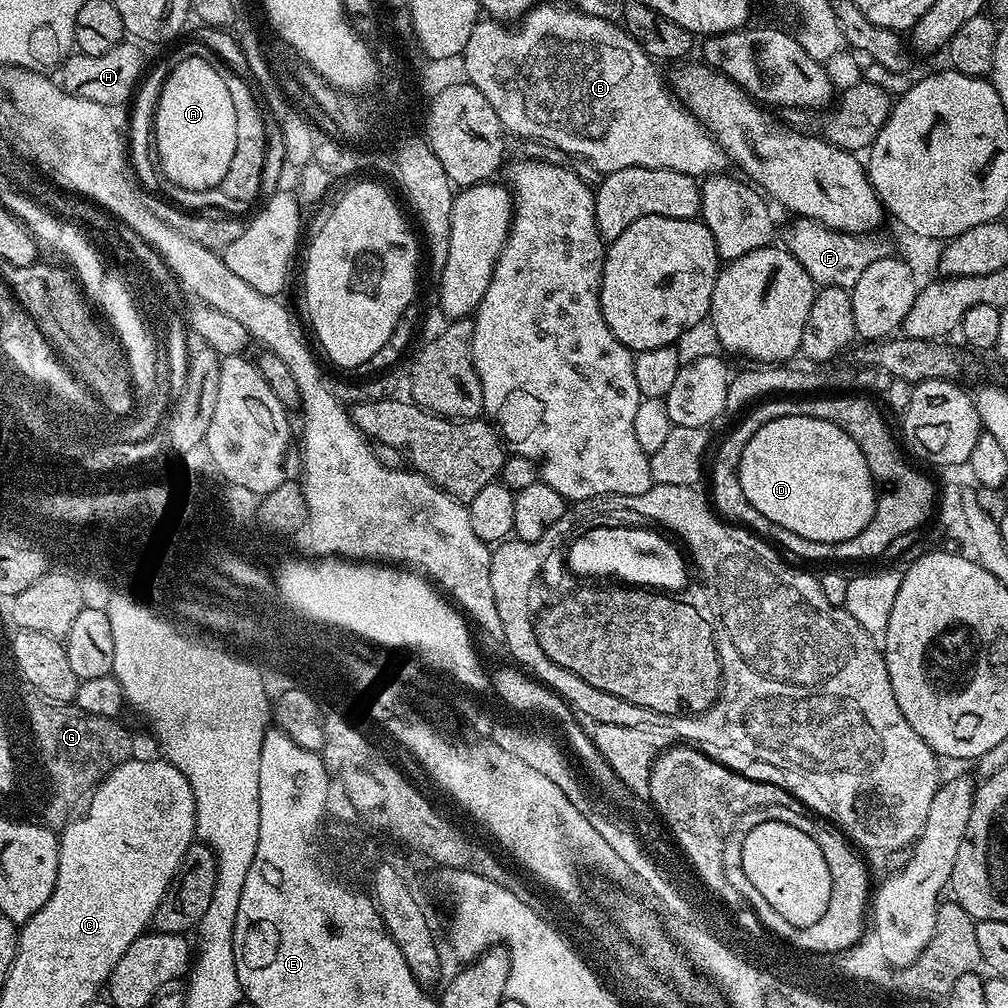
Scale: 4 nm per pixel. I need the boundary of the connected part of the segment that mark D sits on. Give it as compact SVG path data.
M789 414L786 416L773 416L765 419L761 427L755 429L754 438L746 443L746 448L742 451L740 458L740 478L742 491L746 494L747 501L750 506L754 506L758 510L758 514L764 514L768 521L774 522L778 526L786 526L786 530L794 530L794 534L798 534L802 538L806 538L810 542L842 542L849 540L863 530L870 522L870 518L876 509L876 486L872 482L870 467L863 457L863 452L858 448L855 437L850 437L845 430L834 426L833 423L825 420L823 415L819 416L795 416Z

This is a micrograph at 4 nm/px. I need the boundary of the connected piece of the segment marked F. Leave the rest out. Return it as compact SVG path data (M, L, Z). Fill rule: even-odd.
M792 218L784 232L782 244L790 254L794 254L794 258L798 258L798 262L802 262L802 270L810 274L816 285L851 290L854 282L858 282L858 277L865 272L866 266L870 266L870 262L878 262L878 258L893 255L891 242L886 237L879 236L873 238L868 234L839 232L816 220ZM876 238L877 240L872 240Z

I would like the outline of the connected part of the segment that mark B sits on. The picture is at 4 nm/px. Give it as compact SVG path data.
M540 2L537 3L535 8L531 8L529 12L525 12L515 27L505 26L503 23L491 18L481 19L474 26L474 30L470 34L470 42L466 42L462 55L466 64L468 83L473 84L474 87L477 87L482 92L483 97L490 102L504 128L511 135L513 132L516 136L529 136L532 140L541 140L541 145L562 150L576 160L584 160L595 171L597 168L600 174L607 174L614 170L626 170L626 166L646 166L647 168L678 170L687 176L703 178L723 173L727 169L724 167L729 167L729 158L718 146L718 142L687 112L684 105L673 97L665 77L663 80L660 77L659 70L656 69L659 68L657 61L647 56L642 50L642 46L638 46L638 42L634 42L634 38L630 38L628 33L622 30L619 23L590 17L586 13L577 11L572 6L570 8L563 8L560 4L544 4L544 2Z

